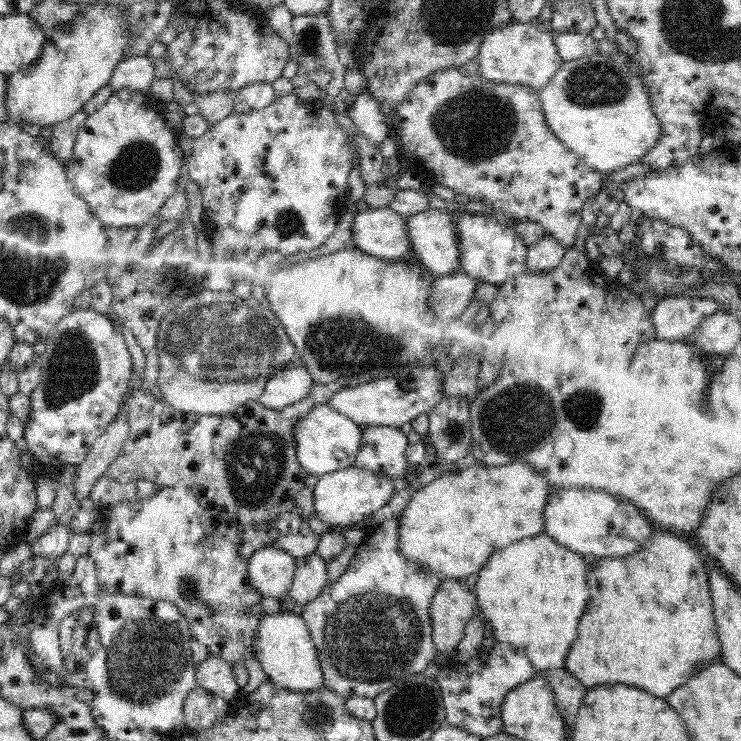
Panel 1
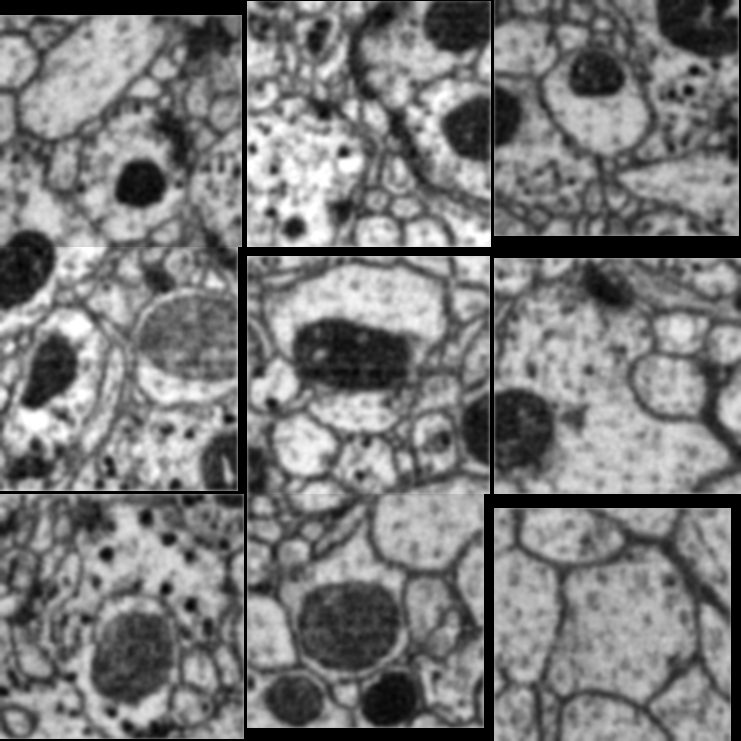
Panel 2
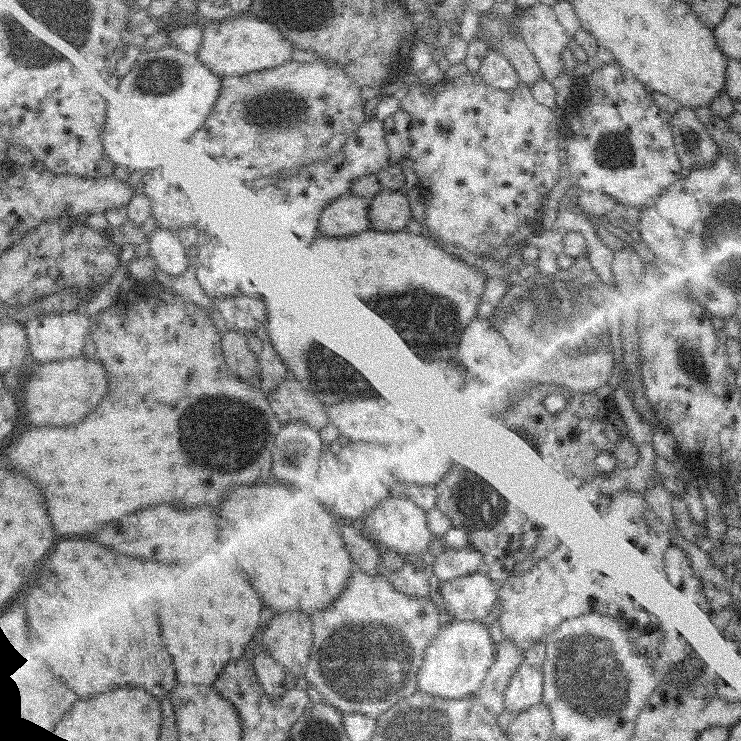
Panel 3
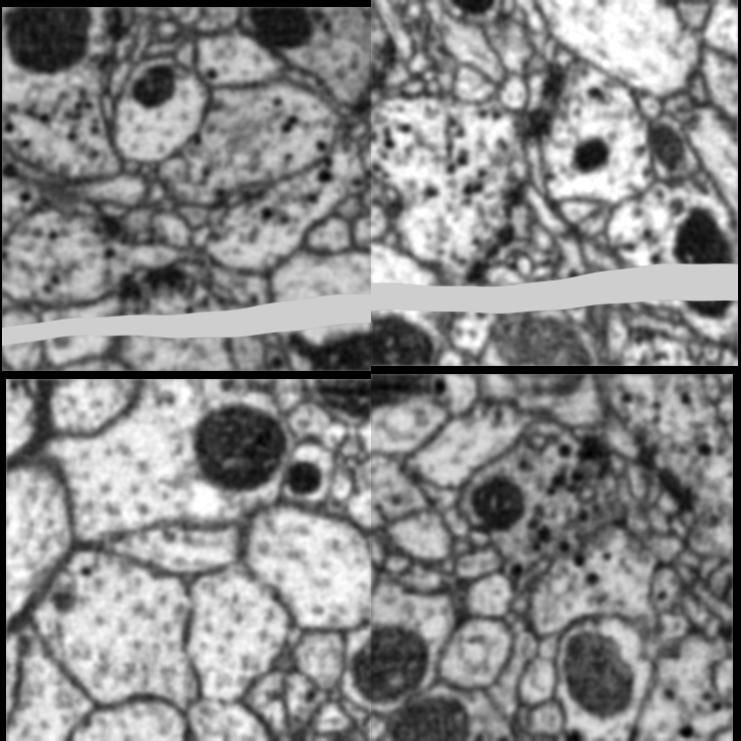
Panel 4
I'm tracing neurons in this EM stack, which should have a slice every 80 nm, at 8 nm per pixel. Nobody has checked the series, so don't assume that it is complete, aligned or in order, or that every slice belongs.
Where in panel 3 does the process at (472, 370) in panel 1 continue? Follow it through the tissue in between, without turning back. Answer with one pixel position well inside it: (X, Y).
(291, 402)

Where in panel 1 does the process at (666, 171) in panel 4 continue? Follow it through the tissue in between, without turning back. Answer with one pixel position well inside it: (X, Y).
(64, 134)

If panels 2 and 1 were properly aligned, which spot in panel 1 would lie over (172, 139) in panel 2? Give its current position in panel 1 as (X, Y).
(169, 122)

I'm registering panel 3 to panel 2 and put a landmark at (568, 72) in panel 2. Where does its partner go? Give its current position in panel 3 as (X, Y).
(181, 74)

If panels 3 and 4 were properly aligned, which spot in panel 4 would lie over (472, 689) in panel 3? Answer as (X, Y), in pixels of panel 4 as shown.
(483, 684)

